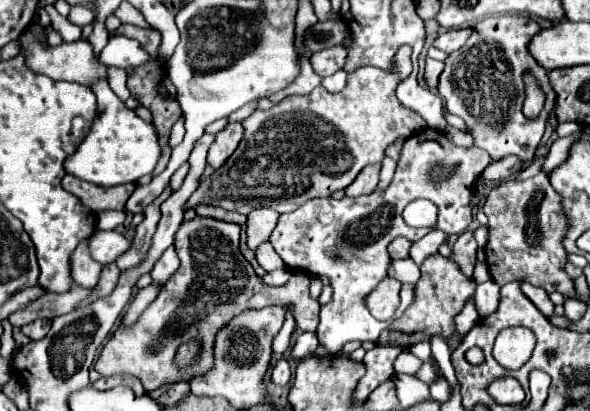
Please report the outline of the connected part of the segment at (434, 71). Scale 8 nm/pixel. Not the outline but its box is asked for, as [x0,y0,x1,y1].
[424,59,444,89]

